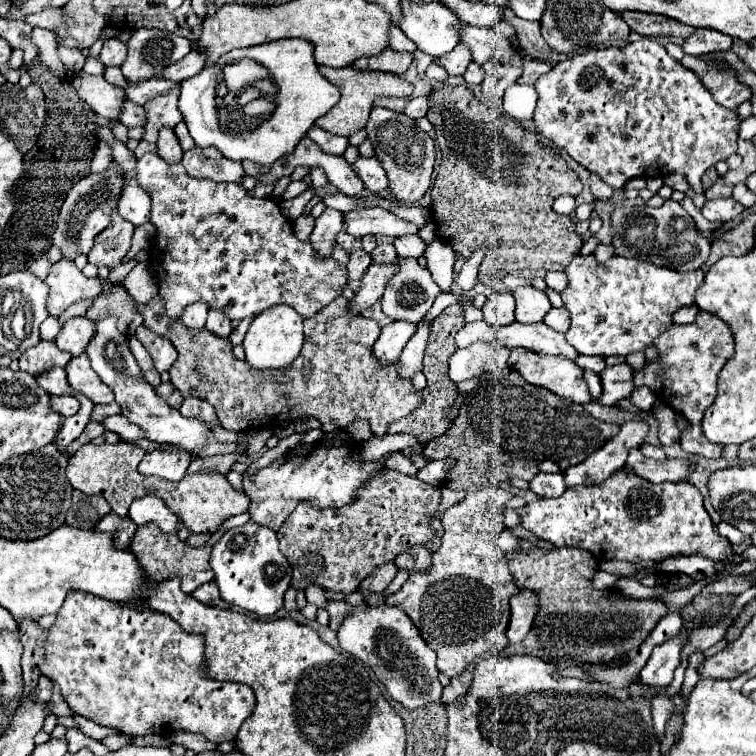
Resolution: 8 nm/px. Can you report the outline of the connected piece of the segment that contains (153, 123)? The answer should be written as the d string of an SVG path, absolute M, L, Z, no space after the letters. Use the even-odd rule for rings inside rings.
M173 88L169 92L165 92L165 94L159 94L159 96L151 98L145 104L147 124L145 124L145 136L143 136L143 140L155 142L157 130L161 126L175 128L175 124L181 122L181 114L177 112L177 96L179 96L179 88Z

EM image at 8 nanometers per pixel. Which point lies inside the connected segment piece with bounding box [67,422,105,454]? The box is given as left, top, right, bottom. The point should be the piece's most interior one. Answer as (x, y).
(94, 429)

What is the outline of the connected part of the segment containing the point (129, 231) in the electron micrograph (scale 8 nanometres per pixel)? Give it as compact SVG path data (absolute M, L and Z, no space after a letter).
M113 210L113 220L109 224L109 228L105 228L105 232L101 232L101 236L97 236L89 256L89 262L95 266L107 266L109 270L121 264L121 258L129 252L131 248L131 236L133 236L133 226L125 220L121 220L121 216L117 214L117 210Z

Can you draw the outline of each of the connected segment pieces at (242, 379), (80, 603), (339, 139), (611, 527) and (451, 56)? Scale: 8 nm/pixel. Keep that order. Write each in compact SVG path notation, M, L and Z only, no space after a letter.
M157 296L153 298L151 304L147 306L137 306L139 312L145 316L143 326L151 328L153 332L165 336L175 350L179 352L177 362L169 368L169 376L173 386L183 394L183 396L199 396L207 400L213 408L217 418L227 430L251 430L259 426L275 426L281 422L295 422L299 418L317 418L321 424L333 422L337 430L347 430L349 424L355 420L365 420L369 422L369 428L373 436L383 436L387 434L387 428L393 420L399 420L413 412L415 408L421 406L421 392L413 388L411 380L401 378L399 370L401 364L381 364L373 356L373 344L381 334L381 324L365 318L361 314L353 314L349 310L349 300L341 296L341 300L335 300L321 312L321 316L315 316L313 320L303 322L303 334L305 334L305 344L301 348L301 354L285 368L273 370L273 372L261 372L255 368L249 368L249 364L237 360L233 356L229 340L219 340L207 330L195 332L189 330L181 324L181 320L169 320L169 316L161 316L161 308L157 308Z
M69 590L57 620L45 640L45 662L41 672L59 684L61 694L75 714L93 720L99 726L115 728L127 736L161 734L169 736L177 730L203 734L209 742L233 742L241 724L255 708L255 694L249 686L237 682L221 682L205 676L205 638L181 630L181 626L155 610L129 608L125 602L105 600L79 590Z
M311 126L307 136L325 152L325 154L337 154L341 156L347 148L349 148L349 138L341 136L341 134L331 134L331 132L325 132L317 126Z
M625 468L613 472L609 480L601 484L581 484L565 490L559 498L537 498L527 502L523 508L515 510L519 514L519 522L525 530L533 532L535 536L553 542L557 548L583 548L589 550L597 562L605 560L625 560L631 564L639 562L661 562L671 556L705 556L713 562L727 560L733 554L731 542L717 532L715 522L707 514L703 506L701 492L689 482L663 482L653 484L633 472L625 472Z
M459 44L457 48L453 48L453 52L445 54L443 58L439 58L439 64L447 70L449 76L463 76L463 72L467 70L467 66L473 62L471 50L465 44Z

